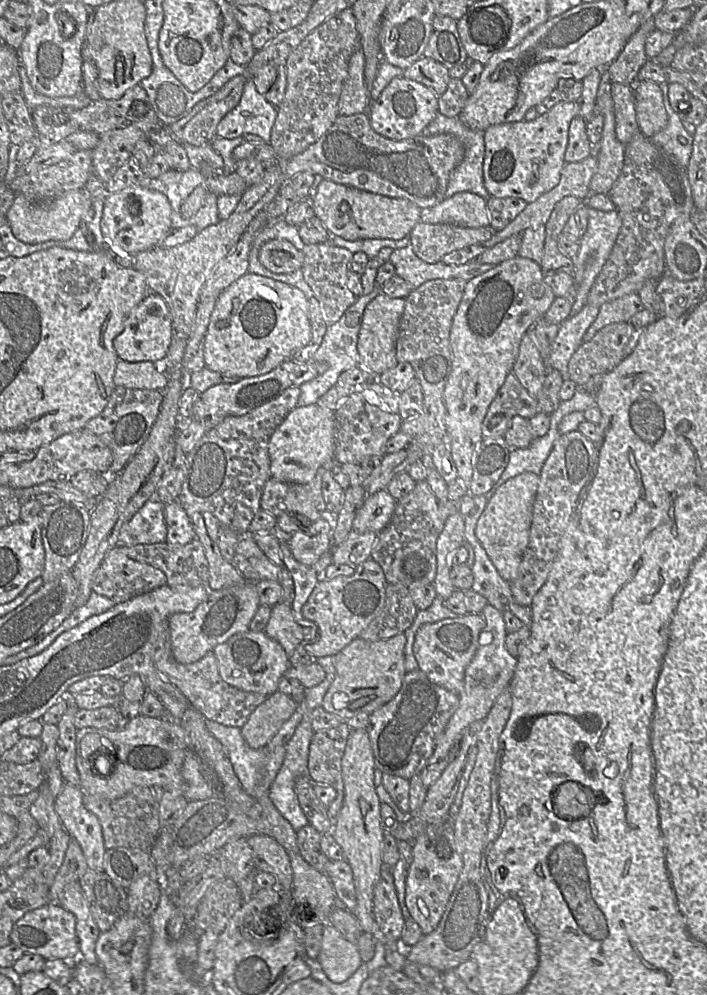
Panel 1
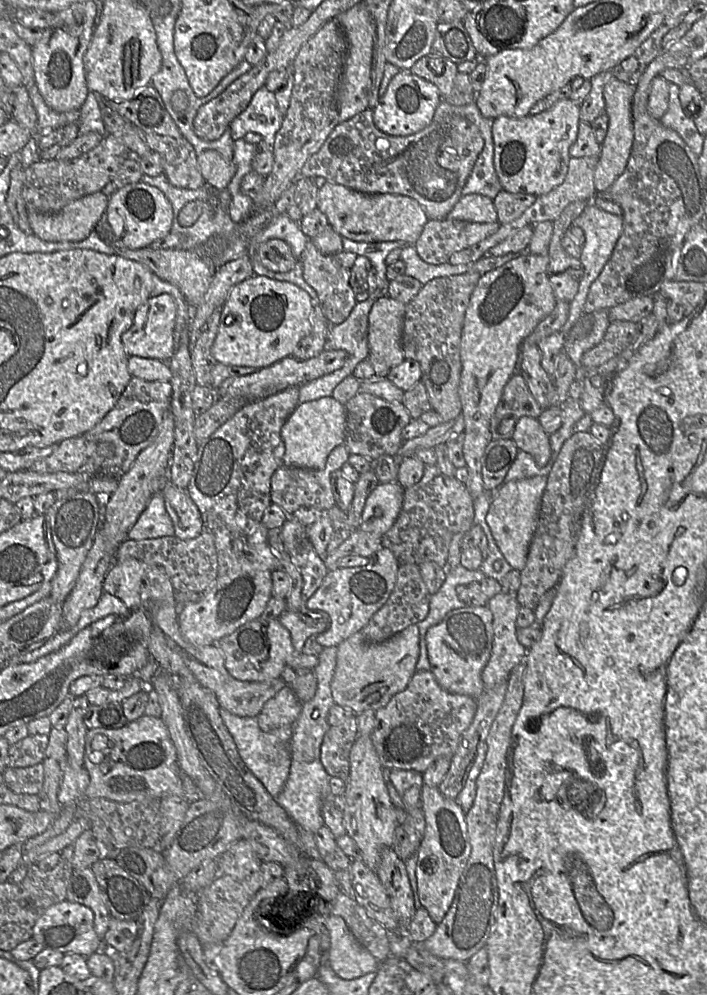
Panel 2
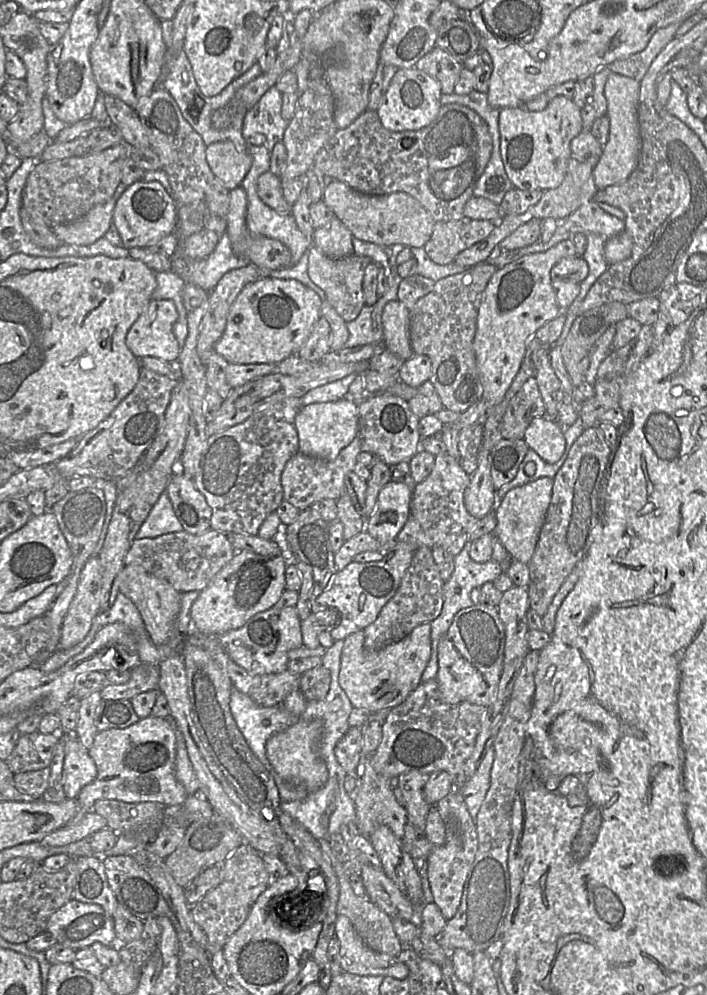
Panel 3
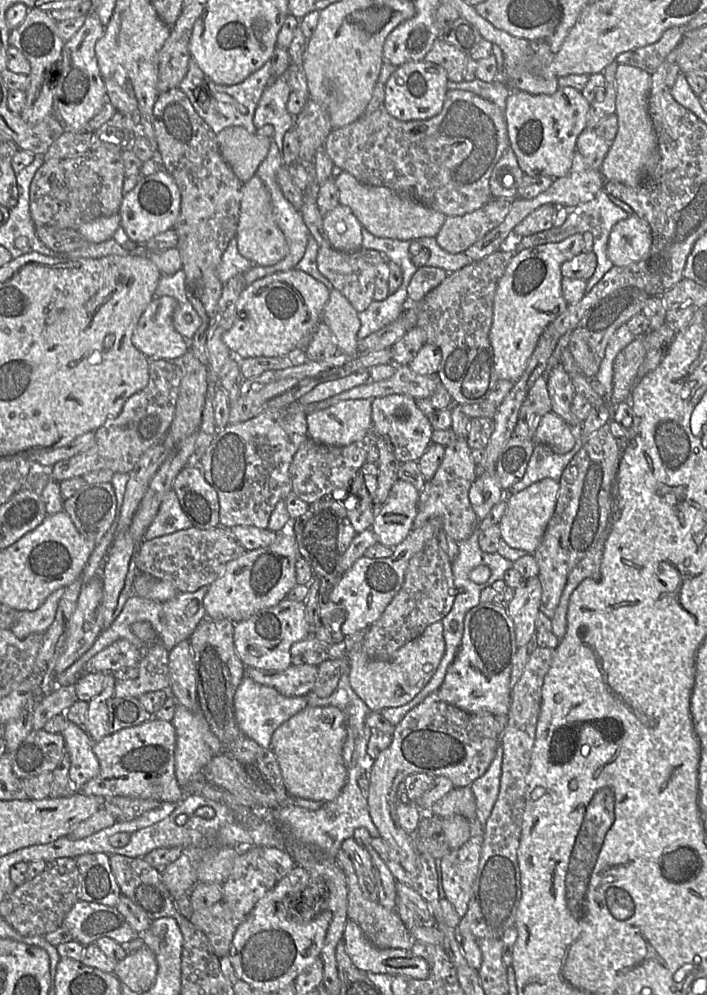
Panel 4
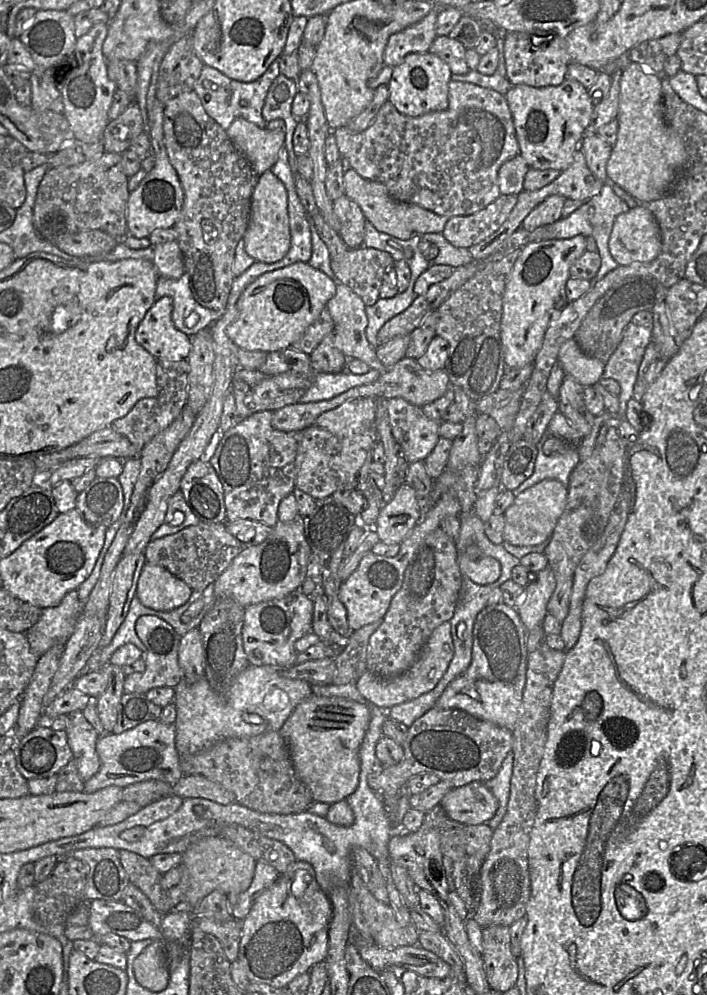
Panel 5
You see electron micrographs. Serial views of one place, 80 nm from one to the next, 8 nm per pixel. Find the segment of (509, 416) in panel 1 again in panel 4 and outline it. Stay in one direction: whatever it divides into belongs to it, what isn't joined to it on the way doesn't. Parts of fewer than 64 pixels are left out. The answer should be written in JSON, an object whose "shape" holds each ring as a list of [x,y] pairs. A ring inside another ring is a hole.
{"shape":[[[545,375],[538,378],[527,392],[518,413],[513,436],[533,440],[542,417],[551,412],[552,404]]]}

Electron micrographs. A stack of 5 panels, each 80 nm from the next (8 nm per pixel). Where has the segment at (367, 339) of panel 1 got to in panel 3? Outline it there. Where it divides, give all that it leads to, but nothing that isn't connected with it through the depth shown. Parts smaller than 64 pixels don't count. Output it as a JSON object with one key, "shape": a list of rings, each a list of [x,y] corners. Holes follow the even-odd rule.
{"shape":[[[401,301],[388,302],[381,315],[382,344],[381,348],[406,361],[414,354],[409,340],[410,309]]]}

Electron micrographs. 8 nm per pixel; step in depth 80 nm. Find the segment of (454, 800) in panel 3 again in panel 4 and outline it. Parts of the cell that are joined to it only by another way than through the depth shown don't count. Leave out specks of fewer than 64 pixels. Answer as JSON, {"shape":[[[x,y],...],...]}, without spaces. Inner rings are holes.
{"shape":[[[470,819],[470,827],[471,836],[466,843],[436,860],[440,886],[460,917],[468,909],[483,843],[483,825],[477,819]]]}

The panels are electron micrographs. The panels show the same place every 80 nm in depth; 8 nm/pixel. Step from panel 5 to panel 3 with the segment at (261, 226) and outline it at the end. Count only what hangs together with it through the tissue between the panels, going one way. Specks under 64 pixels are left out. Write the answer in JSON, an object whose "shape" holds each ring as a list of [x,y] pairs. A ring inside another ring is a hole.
{"shape":[[[237,187],[230,191],[227,234],[233,251],[261,269],[279,270],[290,266],[291,254],[284,243],[261,235],[252,235],[246,224],[247,195]]]}

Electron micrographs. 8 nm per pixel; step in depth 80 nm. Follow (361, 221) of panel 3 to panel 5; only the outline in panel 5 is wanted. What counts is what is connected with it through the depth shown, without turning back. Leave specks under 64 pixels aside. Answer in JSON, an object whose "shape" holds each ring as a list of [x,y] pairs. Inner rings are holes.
{"shape":[[[351,168],[345,171],[344,185],[344,194],[359,205],[367,221],[378,231],[401,240],[408,240],[416,235],[424,235],[427,233],[442,233],[450,218],[440,216],[416,204],[395,200],[389,194],[385,185],[365,179]]]}

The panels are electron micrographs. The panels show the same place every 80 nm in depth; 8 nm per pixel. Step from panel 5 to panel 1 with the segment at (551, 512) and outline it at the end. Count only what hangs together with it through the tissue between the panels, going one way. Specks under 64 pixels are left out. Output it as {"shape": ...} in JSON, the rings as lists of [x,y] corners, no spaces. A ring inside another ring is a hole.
{"shape":[[[528,472],[505,481],[490,496],[486,508],[476,524],[475,531],[478,540],[501,576],[509,582],[519,574],[519,568],[529,543],[539,481],[538,475]]]}

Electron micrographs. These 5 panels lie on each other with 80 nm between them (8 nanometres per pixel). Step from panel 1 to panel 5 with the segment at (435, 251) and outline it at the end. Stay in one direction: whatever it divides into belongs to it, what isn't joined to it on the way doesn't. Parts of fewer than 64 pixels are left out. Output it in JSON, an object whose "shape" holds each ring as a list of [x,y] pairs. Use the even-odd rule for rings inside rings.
{"shape":[[[500,195],[480,211],[450,217],[442,232],[455,247],[469,248],[493,234],[506,221],[517,203],[517,195]]]}

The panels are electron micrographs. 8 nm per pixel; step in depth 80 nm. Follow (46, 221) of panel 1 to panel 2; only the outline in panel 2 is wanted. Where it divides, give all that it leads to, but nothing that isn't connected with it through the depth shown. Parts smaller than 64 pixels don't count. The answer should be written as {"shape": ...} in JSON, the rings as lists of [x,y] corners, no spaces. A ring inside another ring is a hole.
{"shape":[[[95,193],[75,200],[53,214],[28,212],[31,233],[46,242],[80,242],[104,216],[108,196]]]}

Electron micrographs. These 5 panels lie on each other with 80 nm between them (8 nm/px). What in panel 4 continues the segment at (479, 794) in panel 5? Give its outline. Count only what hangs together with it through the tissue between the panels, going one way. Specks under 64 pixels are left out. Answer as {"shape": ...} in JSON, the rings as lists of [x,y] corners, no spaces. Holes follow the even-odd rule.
{"shape":[[[470,785],[452,789],[432,806],[431,812],[440,818],[459,815],[468,821],[476,819],[476,800]]]}

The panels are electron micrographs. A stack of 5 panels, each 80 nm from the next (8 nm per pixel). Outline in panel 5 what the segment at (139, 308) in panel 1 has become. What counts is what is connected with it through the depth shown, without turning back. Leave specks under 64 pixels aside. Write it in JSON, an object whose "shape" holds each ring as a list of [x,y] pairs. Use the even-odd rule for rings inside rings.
{"shape":[[[171,297],[157,299],[135,333],[136,342],[157,360],[185,360],[192,349],[191,337],[174,326],[172,311]]]}

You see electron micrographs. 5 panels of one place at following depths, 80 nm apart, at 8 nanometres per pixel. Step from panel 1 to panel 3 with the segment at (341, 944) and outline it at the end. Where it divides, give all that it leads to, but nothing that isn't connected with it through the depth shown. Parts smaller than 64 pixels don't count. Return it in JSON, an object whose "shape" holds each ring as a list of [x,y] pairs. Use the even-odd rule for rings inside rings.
{"shape":[[[344,915],[337,916],[335,937],[340,945],[338,962],[344,971],[360,976],[379,975],[396,979],[408,977],[409,969],[406,964],[397,956],[379,953],[369,948]]]}

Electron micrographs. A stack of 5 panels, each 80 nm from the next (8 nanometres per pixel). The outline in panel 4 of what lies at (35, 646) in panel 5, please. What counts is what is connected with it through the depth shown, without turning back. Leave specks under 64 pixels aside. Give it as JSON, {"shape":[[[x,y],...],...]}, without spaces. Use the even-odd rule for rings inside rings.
{"shape":[[[62,587],[52,592],[44,603],[33,611],[19,611],[18,619],[10,631],[19,639],[24,639],[32,633],[45,634],[55,619],[64,589],[65,587]]]}

